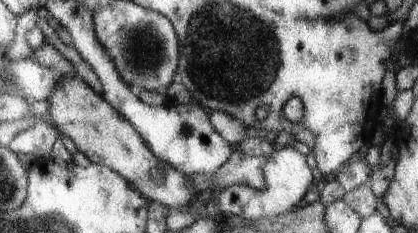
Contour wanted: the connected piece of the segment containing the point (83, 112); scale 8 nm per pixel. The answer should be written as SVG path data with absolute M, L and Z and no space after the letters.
M77 75L62 76L57 88L53 88L47 96L49 110L45 115L60 136L67 136L89 162L109 168L111 172L121 176L133 190L137 190L148 202L157 202L171 210L185 211L189 200L197 191L185 180L185 175L171 168L169 164L155 158L145 142L133 126L125 121L102 98L95 93Z

